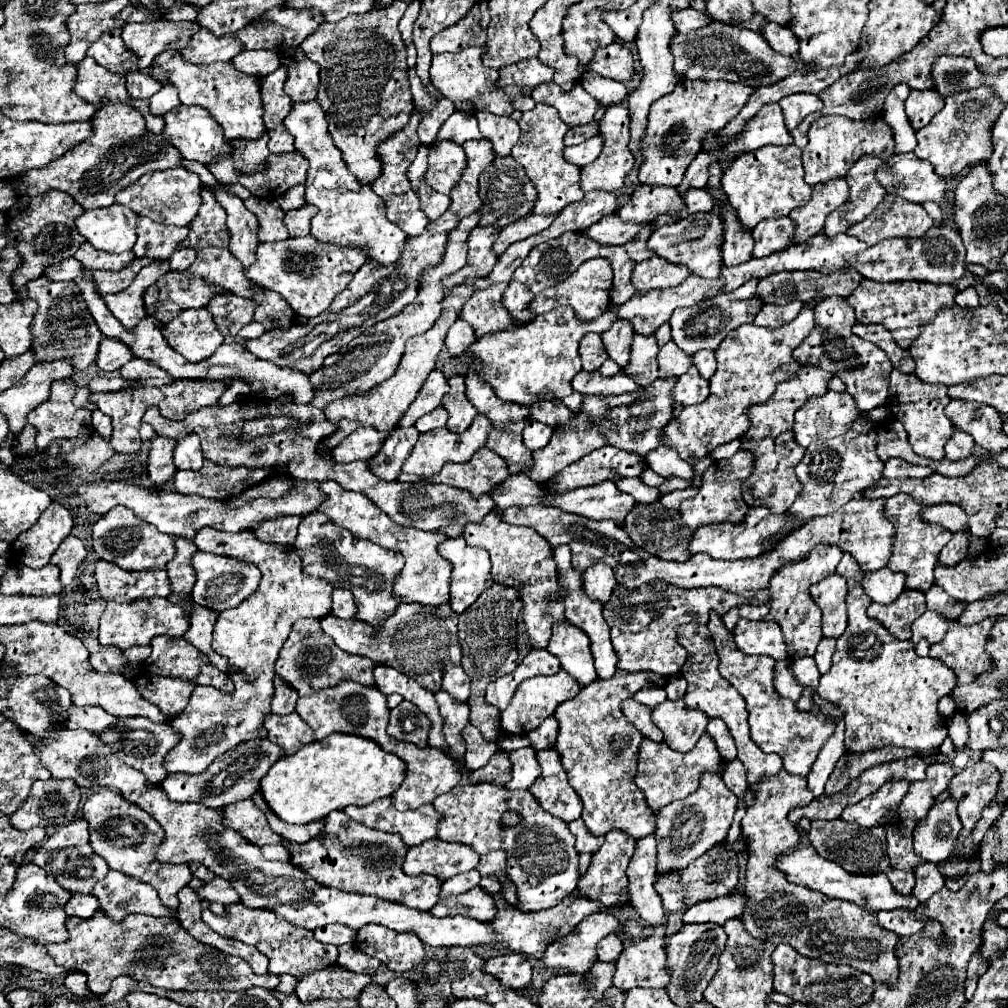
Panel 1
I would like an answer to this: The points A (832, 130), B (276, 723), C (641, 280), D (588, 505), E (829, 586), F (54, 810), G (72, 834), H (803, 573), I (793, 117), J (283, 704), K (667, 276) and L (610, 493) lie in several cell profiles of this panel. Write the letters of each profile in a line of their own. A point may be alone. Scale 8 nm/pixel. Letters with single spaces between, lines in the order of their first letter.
A
B
C K
D L
E
F
G
H
I
J

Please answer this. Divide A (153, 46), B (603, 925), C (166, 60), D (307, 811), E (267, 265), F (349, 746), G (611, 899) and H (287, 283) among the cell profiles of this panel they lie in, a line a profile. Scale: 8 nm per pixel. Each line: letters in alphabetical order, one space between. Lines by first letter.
A
B
C
D F
E H
G

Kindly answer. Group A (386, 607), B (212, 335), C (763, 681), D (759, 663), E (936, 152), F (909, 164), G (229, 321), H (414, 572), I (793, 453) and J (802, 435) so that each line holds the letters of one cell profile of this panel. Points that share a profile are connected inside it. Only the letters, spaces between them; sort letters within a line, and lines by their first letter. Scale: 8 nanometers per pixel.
A
B
C D
E
F
G
H
I
J

